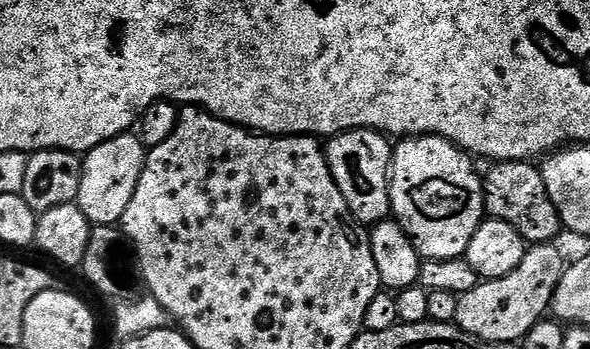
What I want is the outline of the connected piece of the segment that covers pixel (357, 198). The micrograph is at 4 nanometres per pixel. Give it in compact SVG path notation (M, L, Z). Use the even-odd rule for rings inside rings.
M348 130L332 135L328 142L324 147L325 159L339 192L343 192L343 200L347 200L353 219L369 228L386 221L391 214L389 176L393 146L390 139L375 130Z

